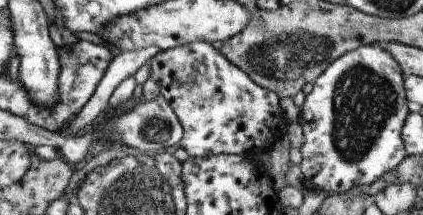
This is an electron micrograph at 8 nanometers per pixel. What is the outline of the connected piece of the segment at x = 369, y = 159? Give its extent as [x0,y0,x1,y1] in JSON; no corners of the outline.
[299,44,407,194]

